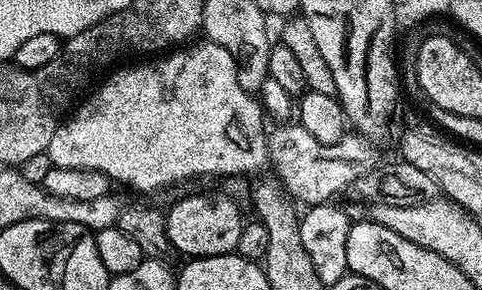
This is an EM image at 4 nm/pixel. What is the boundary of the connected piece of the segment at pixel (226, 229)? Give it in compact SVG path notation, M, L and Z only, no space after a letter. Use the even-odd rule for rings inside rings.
M192 195L165 212L166 232L171 248L190 259L216 257L237 252L244 216L236 204L222 195Z

